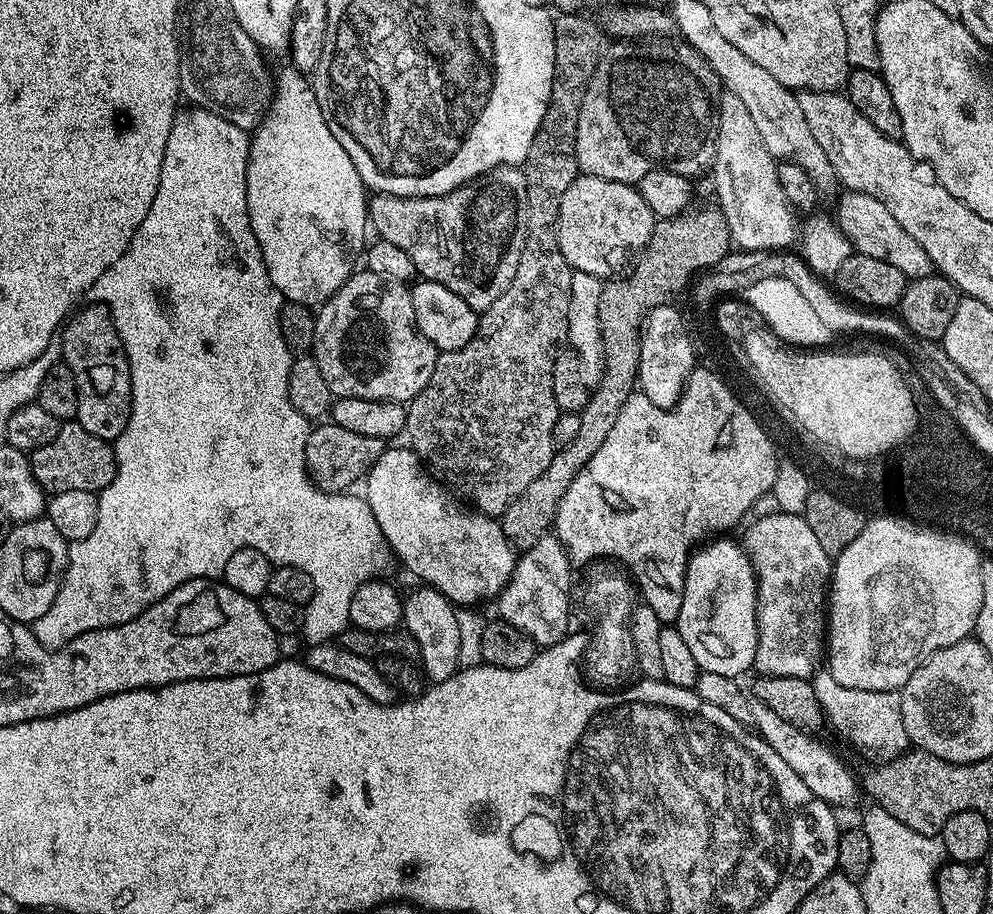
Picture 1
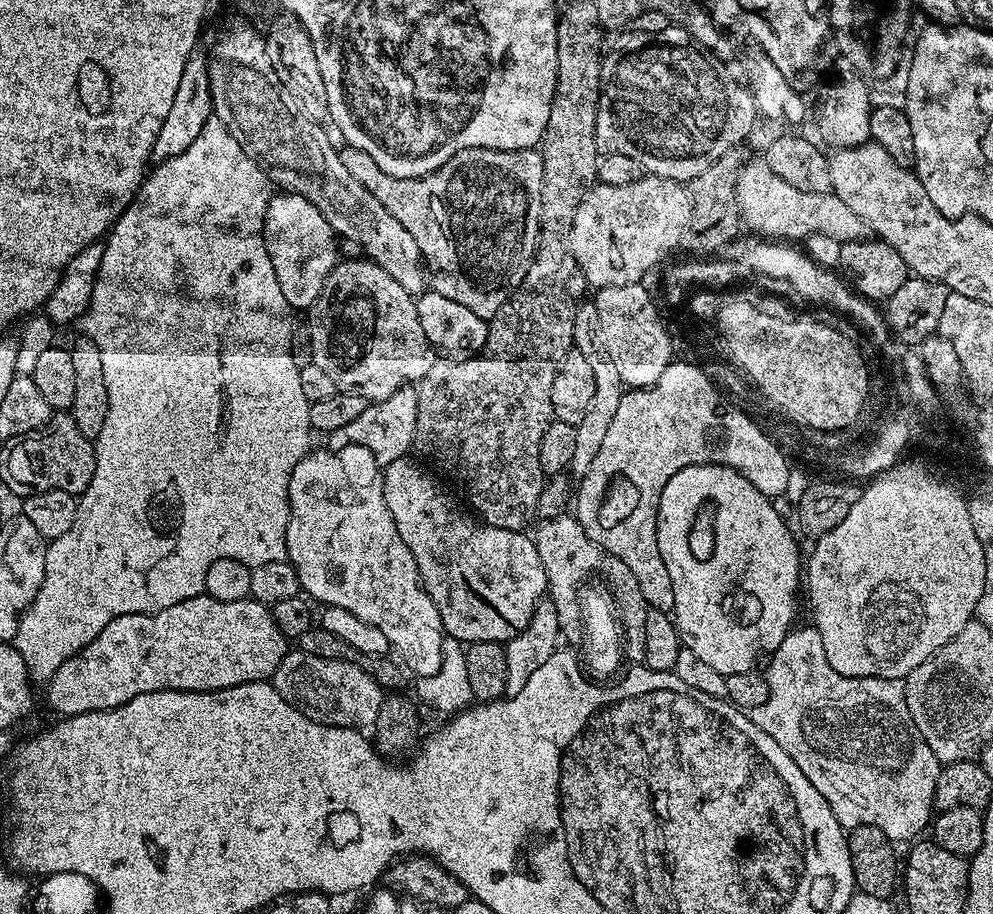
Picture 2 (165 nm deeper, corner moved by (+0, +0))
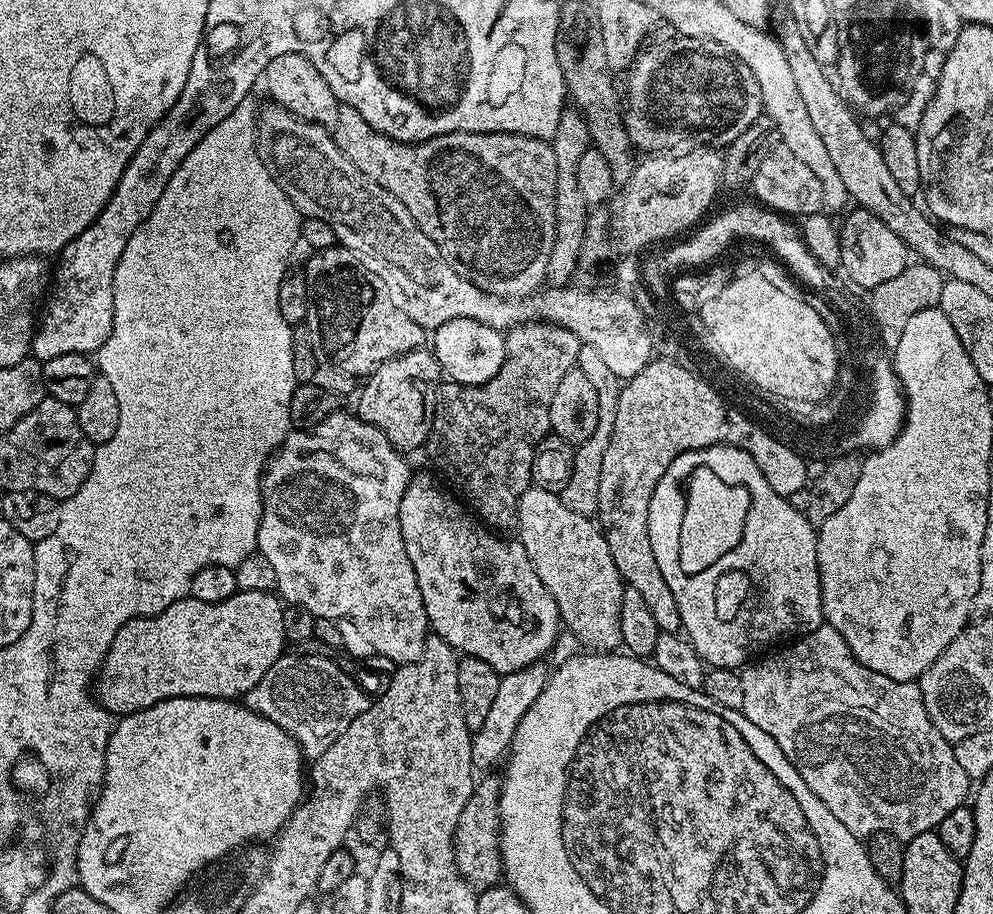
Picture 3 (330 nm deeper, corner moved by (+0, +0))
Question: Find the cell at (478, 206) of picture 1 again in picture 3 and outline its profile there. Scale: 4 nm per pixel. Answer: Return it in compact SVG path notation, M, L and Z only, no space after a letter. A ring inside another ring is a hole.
M341 104L338 122L330 131L338 150L354 167L406 206L410 218L438 246L442 258L463 280L509 302L531 297L535 288L545 283L550 250L556 241L556 163L549 141L513 132L451 132L421 144L403 144L374 130L349 104Z

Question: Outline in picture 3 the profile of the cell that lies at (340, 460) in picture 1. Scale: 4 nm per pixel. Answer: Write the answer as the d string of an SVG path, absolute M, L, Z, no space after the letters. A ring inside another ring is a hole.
M427 347L396 356L363 381L364 389L361 387L355 397L355 415L382 430L388 441L401 452L411 453L411 448L419 444L421 447L428 439L432 411L436 405L436 390L441 380L440 364Z

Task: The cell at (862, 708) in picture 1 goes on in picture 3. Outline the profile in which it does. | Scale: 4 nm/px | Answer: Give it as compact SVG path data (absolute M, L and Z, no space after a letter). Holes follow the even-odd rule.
M827 622L821 624L820 628L814 630L810 635L793 639L791 642L785 643L779 650L769 651L767 654L761 655L755 662L749 663L740 672L740 681L744 691L742 694L744 716L750 718L750 722L754 722L754 726L758 726L758 730L766 730L766 734L770 734L770 738L774 738L774 742L778 742L782 754L786 754L786 758L796 767L798 774L802 774L806 786L810 786L810 790L814 790L814 794L818 794L818 798L826 806L826 810L830 810L830 814L834 814L834 818L838 818L838 822L842 822L842 826L846 826L846 830L850 830L850 834L867 838L876 832L893 832L900 840L907 842L918 834L933 831L940 825L942 818L946 818L946 814L950 814L950 810L961 807L967 801L964 800L967 796L969 799L970 781L966 770L962 770L962 765L958 762L955 747L949 740L942 738L942 734L938 734L934 722L930 722L930 714L926 714L926 706L922 702L919 683L911 680L886 678L886 674L878 674L874 670L862 666L854 658L850 646L846 646L846 638L842 638L842 634L838 634L838 630L834 630Z

